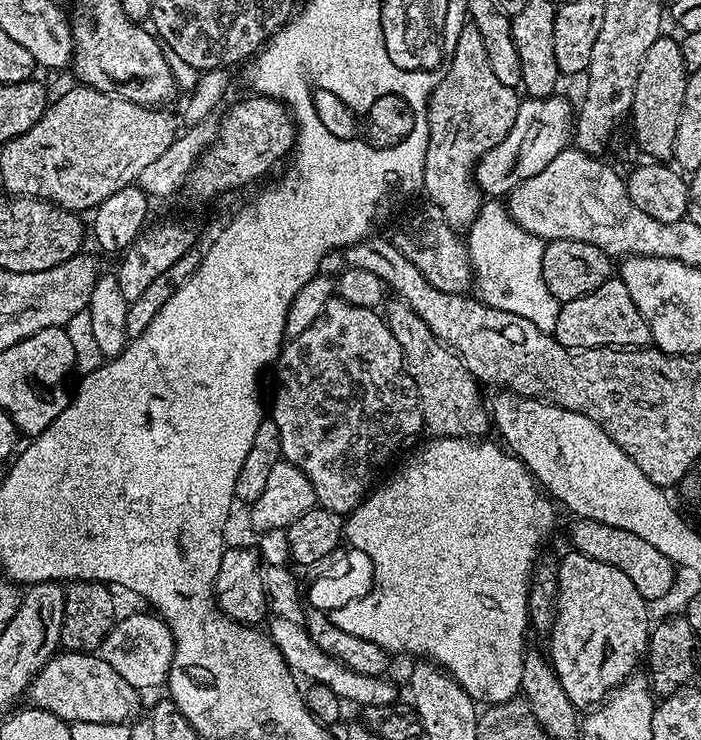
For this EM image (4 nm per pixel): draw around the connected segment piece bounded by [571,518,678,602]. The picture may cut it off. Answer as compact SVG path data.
M579 518L573 521L571 547L586 554L586 558L594 558L594 562L606 562L606 566L615 566L617 570L622 570L622 574L626 574L626 578L630 578L630 582L638 586L638 594L642 594L645 600L660 600L675 586L677 565L655 546L650 546L650 542L638 538L638 534L630 534L630 530L622 530L618 526L606 526L606 522Z

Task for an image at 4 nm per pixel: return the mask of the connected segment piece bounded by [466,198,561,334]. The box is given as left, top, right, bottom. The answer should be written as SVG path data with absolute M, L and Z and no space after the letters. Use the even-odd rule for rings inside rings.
M499 199L483 201L478 214L466 229L468 258L472 266L472 279L479 299L498 310L518 314L538 326L538 330L555 333L561 301L546 290L546 278L542 278L542 254L545 241L522 230Z

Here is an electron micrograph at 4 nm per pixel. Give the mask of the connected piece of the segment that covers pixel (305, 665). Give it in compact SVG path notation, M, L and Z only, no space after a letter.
M272 616L267 624L266 634L272 639L274 646L278 646L282 658L288 663L289 670L297 677L305 676L305 681L315 682L334 690L334 694L338 694L340 701L348 703L349 700L350 703L361 704L364 708L383 710L397 703L396 688L388 681L388 678L367 676L358 674L358 670L350 670L350 666L338 662L338 658L334 658L330 654L326 654L326 650L318 648L303 623L290 622L281 616Z

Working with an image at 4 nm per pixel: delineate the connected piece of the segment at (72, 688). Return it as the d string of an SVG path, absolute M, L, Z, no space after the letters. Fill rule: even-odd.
M61 651L45 662L26 691L31 707L41 708L72 724L106 722L123 724L136 712L141 693L110 662L91 652Z

